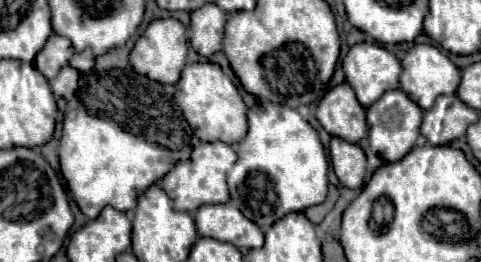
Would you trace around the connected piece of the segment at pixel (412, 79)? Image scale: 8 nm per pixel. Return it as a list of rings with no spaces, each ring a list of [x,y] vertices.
[[[416,44],[402,60],[402,76],[400,76],[400,88],[422,108],[430,110],[436,96],[442,94],[454,94],[460,84],[460,70],[450,62],[448,56],[444,56],[436,46],[430,44]]]

